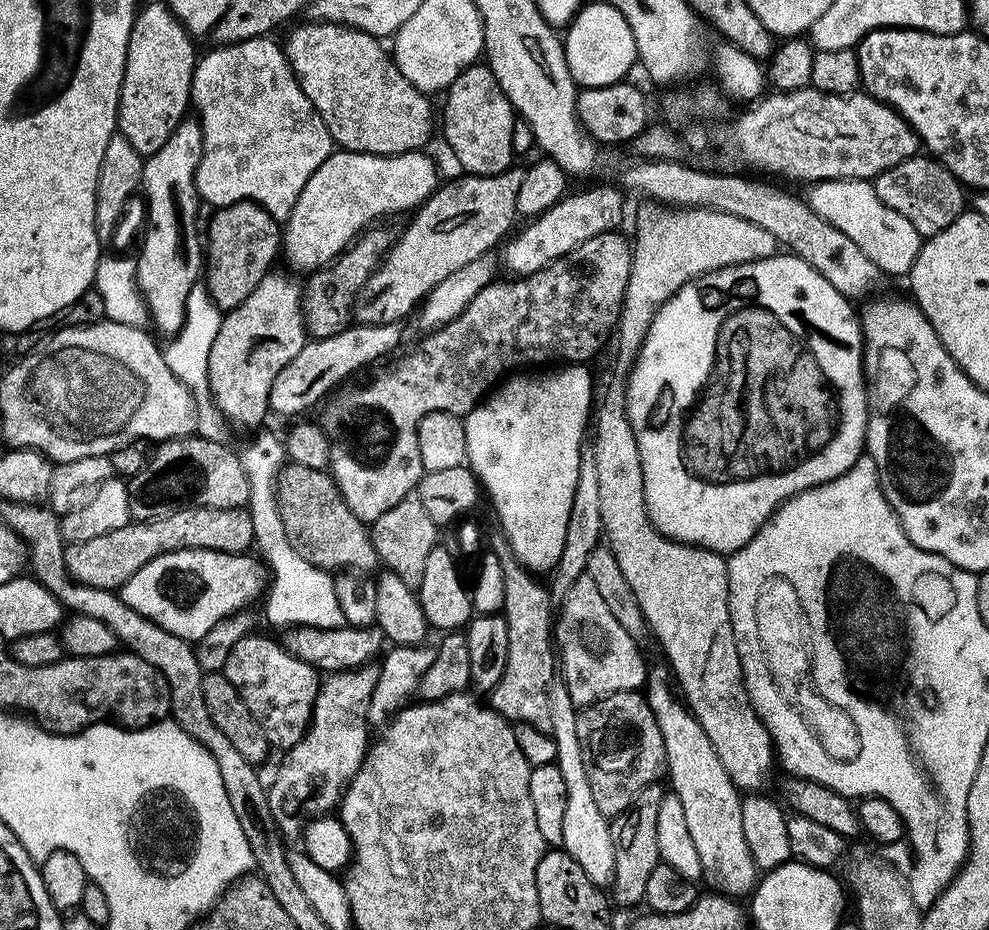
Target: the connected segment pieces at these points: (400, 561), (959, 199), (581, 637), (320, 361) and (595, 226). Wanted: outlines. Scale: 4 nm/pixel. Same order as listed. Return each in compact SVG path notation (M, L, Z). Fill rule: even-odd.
M415 494L402 498L398 506L390 506L390 510L386 510L386 514L382 514L382 518L370 526L371 541L379 563L384 564L387 571L398 574L398 578L402 578L402 582L406 582L406 586L413 590L419 589L422 582L422 570L426 570L426 558L430 558L430 550L438 547L436 532L438 525Z
M927 154L914 155L898 162L898 166L890 166L890 170L879 172L874 177L874 187L878 198L882 198L890 210L898 210L902 218L908 219L921 238L936 236L946 230L946 226L966 210L966 194L960 181L939 160Z
M582 575L566 594L566 598L558 604L558 624L564 627L564 656L562 652L562 676L568 679L571 699L577 705L587 706L598 700L605 700L619 692L635 692L645 687L650 671L649 665L644 665L644 656L640 653L641 645L622 626L618 626L618 618L610 614L606 602L598 586L594 586L594 578Z
M357 323L342 330L342 334L334 334L334 338L309 339L304 348L298 350L298 358L287 364L278 378L274 378L274 386L270 386L269 409L280 416L296 416L314 407L335 384L343 385L343 380L351 372L386 355L400 340L398 329L396 326L376 327Z
M600 184L597 188L584 188L581 192L573 191L566 194L554 206L550 206L550 210L546 210L541 216L535 217L531 221L529 228L524 228L516 237L513 235L507 241L508 249L504 252L504 260L502 256L502 264L509 268L513 277L519 278L529 276L538 270L547 267L550 262L554 262L563 256L568 257L570 250L574 250L578 246L582 246L582 242L586 242L590 238L594 238L603 232L610 232L619 229L621 226L620 219L624 216L624 199L625 193L619 187L611 188L608 184Z

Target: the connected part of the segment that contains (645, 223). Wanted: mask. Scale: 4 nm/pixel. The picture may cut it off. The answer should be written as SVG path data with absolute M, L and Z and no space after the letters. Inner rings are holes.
M656 207L660 208L642 209L640 217L636 220L636 244L634 240L632 269L630 278L626 282L624 305L620 308L620 316L616 320L614 333L610 338L612 353L608 356L608 366L604 373L598 376L598 403L594 408L594 432L596 428L594 447L598 462L602 526L618 567L626 577L626 582L630 582L630 590L634 590L634 598L638 598L638 606L644 615L647 631L651 635L652 632L656 635L656 640L660 643L665 658L668 659L667 667L688 708L694 714L694 718L698 718L702 730L706 730L706 738L714 742L714 750L718 750L718 758L722 766L726 766L726 774L730 774L734 786L739 788L741 793L752 794L763 789L760 787L767 782L768 775L772 772L774 745L768 727L757 716L748 688L744 684L744 671L742 662L738 658L738 646L734 642L734 630L728 605L728 562L719 552L668 539L650 522L644 505L642 462L638 454L638 442L630 426L626 390L628 374L636 362L636 355L640 352L640 346L646 336L646 330L650 328L650 322L658 314L660 307L679 288L699 276L706 275L707 272L717 272L730 266L775 256L778 245L770 230L762 230L762 226L754 226L754 222L746 222L746 218L719 212L717 208Z

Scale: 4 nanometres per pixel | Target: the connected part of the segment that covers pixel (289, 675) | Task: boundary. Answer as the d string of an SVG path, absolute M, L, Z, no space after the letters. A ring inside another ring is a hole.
M247 634L242 637L230 650L223 668L224 676L230 678L230 682L239 690L240 697L247 702L250 711L255 712L262 721L267 729L269 741L273 745L294 745L303 738L312 723L312 712L316 709L316 696L320 693L322 683L321 677L318 675L317 669L311 668L306 662L289 654L284 649L283 643L276 641L275 644L274 641L267 640L264 636L254 635Z

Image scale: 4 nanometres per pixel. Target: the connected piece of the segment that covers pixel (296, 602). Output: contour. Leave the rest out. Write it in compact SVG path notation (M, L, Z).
M283 547L276 558L276 581L268 592L268 601L264 604L264 616L279 630L287 630L293 626L301 628L339 628L344 624L344 615L338 606L338 594L333 577L318 566L311 565L306 559L300 558L297 551Z

